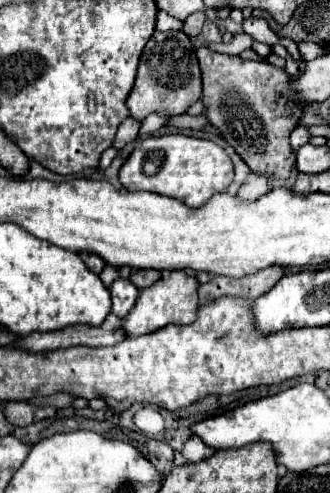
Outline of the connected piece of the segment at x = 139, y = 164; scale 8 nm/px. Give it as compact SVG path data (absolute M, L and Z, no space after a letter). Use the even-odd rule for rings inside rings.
M184 134L144 138L130 154L130 160L126 160L120 168L120 182L126 190L146 190L160 196L170 196L182 200L190 208L198 208L210 196L226 192L232 178L234 166L224 148L220 148L216 142Z

